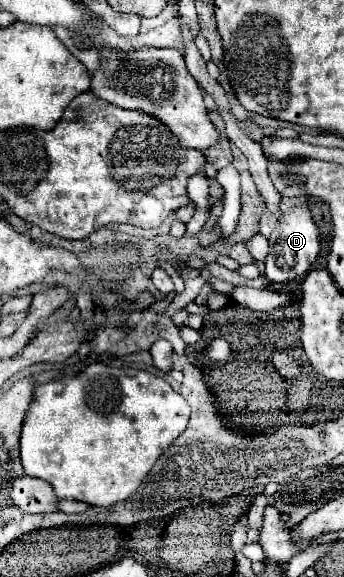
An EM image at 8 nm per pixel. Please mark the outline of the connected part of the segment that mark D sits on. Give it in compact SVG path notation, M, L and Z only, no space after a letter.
M296 206L294 210L282 214L280 220L276 222L268 242L270 242L270 252L268 252L266 262L264 262L264 276L274 284L288 282L288 280L294 280L294 278L302 278L308 272L310 264L316 260L318 250L320 250L318 228L312 222L310 210L304 208L304 206Z

